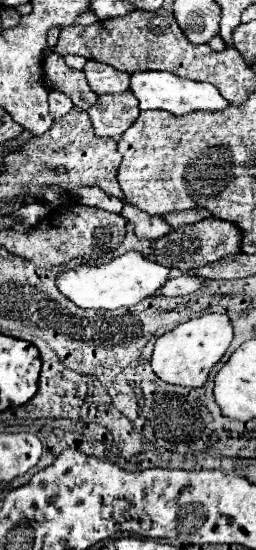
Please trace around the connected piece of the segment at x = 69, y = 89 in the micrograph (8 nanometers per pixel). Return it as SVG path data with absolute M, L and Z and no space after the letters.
M48 54L46 64L44 64L46 78L52 82L52 86L66 96L72 98L74 106L88 110L90 106L96 104L98 94L92 92L92 88L86 82L86 76L82 70L72 70L64 64L64 58L60 54Z

